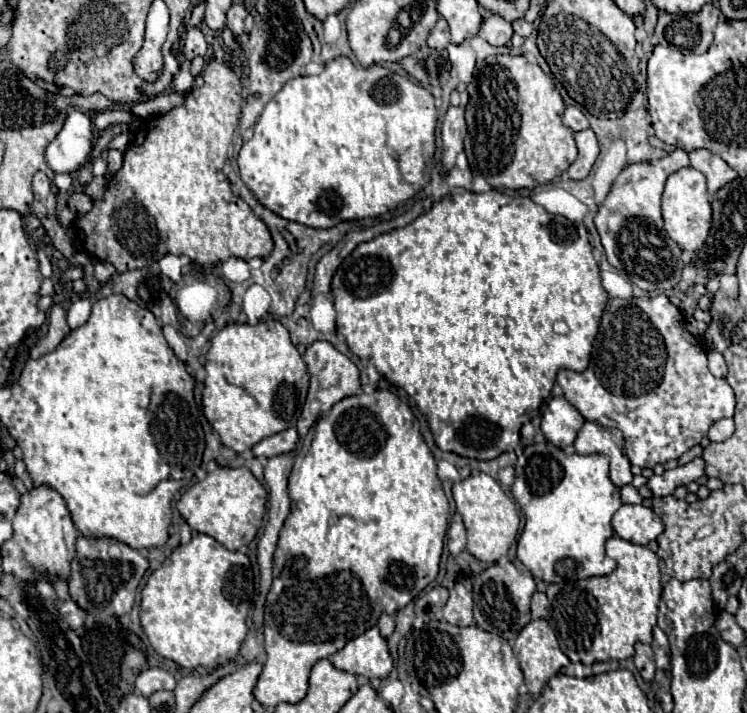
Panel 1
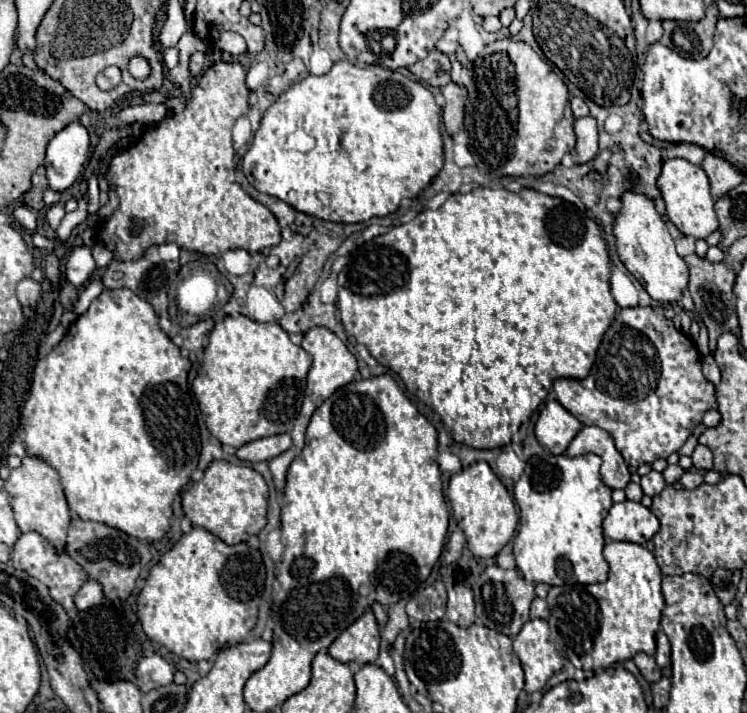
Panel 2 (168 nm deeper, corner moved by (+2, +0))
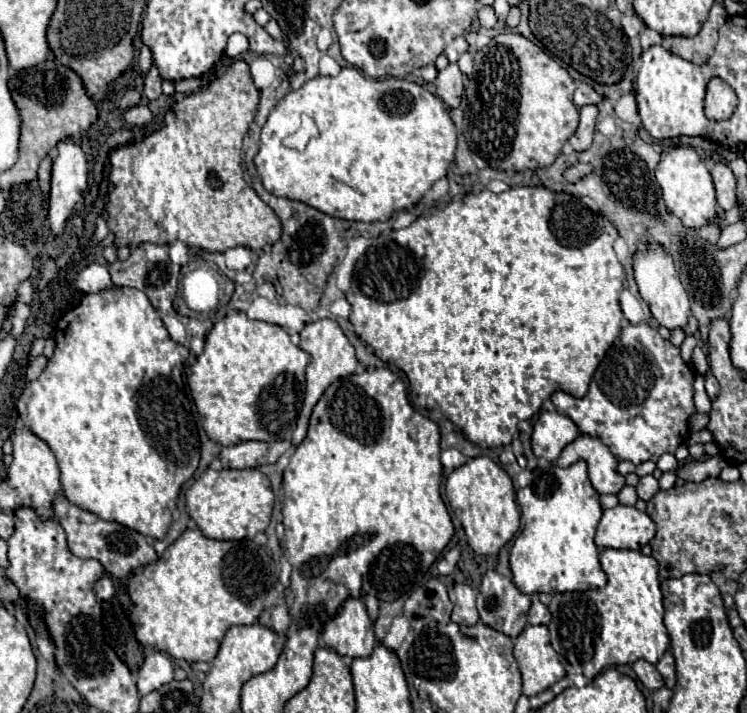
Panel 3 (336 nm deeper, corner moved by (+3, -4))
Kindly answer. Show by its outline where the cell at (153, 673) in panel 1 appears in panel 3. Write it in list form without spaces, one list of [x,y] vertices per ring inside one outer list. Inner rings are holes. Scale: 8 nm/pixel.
[[[151,653],[145,657],[145,663],[137,671],[137,689],[141,695],[159,689],[173,681],[173,663],[167,653]]]

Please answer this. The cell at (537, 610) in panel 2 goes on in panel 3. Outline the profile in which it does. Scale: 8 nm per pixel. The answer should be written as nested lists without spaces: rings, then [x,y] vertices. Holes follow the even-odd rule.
[[[531,595],[533,597],[533,605],[527,613],[527,623],[531,625],[547,625],[551,621],[551,613],[549,609],[539,601],[539,595]]]

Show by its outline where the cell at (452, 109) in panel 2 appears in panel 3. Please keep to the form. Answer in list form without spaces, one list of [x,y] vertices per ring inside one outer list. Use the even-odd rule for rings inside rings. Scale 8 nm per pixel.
[[[449,63],[443,71],[439,71],[437,79],[435,79],[435,87],[437,87],[437,95],[449,105],[449,107],[457,107],[463,95],[463,73],[459,69],[457,63]]]

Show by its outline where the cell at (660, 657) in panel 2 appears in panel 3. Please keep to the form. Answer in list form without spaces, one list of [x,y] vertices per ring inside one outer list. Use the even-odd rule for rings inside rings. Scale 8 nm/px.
[[[667,651],[663,655],[663,659],[657,663],[657,671],[661,673],[665,685],[669,689],[673,689],[675,687],[675,659],[673,659],[673,653],[671,651]]]

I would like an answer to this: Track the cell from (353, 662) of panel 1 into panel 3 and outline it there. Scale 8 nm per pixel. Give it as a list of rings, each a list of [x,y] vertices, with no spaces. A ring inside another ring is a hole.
[[[349,597],[345,605],[325,621],[321,629],[323,643],[343,657],[369,657],[377,645],[373,637],[373,621],[361,599]]]

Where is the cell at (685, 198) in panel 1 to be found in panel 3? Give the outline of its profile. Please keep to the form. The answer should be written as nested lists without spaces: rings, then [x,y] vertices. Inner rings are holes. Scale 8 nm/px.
[[[681,145],[681,147],[675,147],[663,153],[655,169],[655,177],[663,191],[667,209],[673,215],[677,215],[683,221],[683,225],[699,229],[715,217],[719,205],[715,199],[715,187],[713,187],[713,179],[709,173],[709,161],[703,155],[699,155],[693,147]]]

